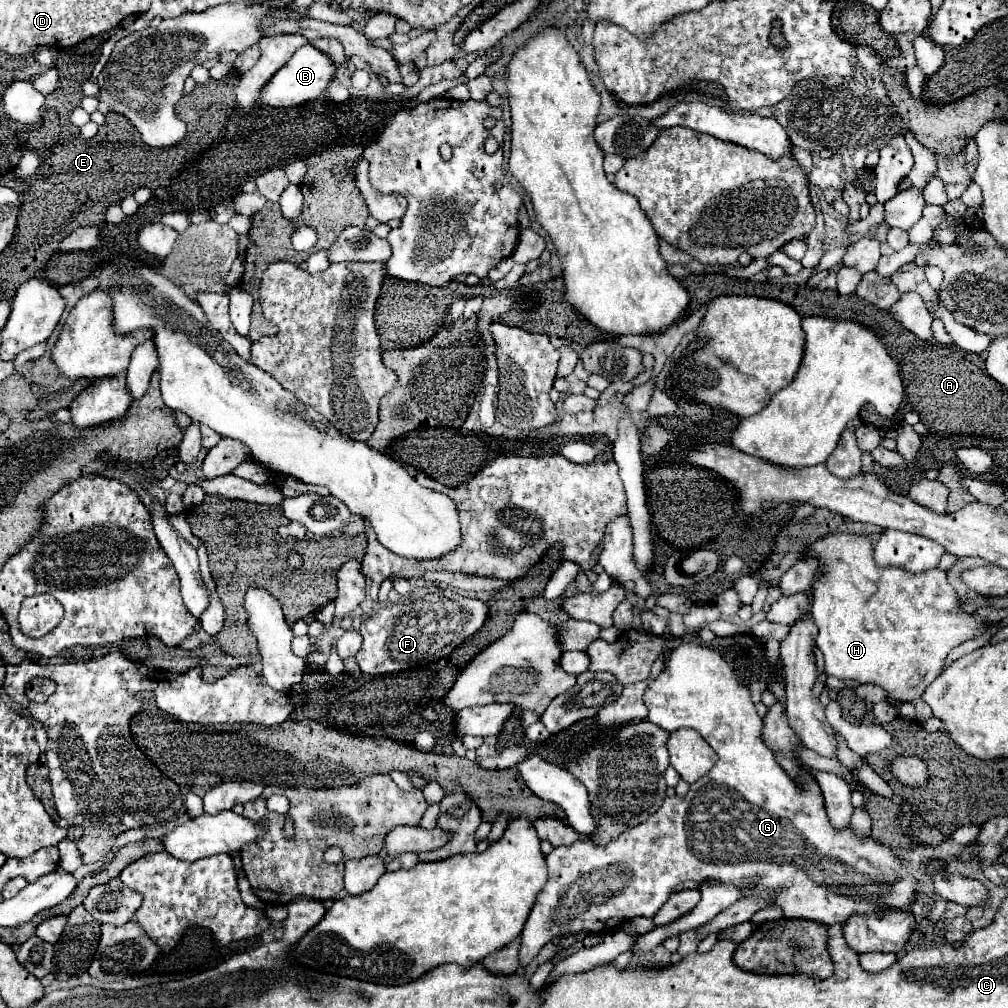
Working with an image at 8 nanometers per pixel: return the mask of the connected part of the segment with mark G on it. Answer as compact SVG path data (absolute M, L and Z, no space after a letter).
M682 642L676 648L672 648L672 652L668 656L668 662L664 664L664 670L652 682L652 686L646 690L644 704L648 708L648 720L654 722L660 728L694 728L708 744L714 744L714 752L718 754L718 762L714 764L714 768L706 776L702 776L700 780L696 780L690 786L686 796L676 794L672 798L666 798L662 808L656 814L652 814L646 822L638 824L636 828L626 830L624 834L620 834L616 840L608 842L606 846L596 846L588 838L582 836L574 844L558 846L548 854L548 858L546 858L546 862L548 862L548 884L544 886L544 892L538 894L536 906L532 908L532 912L530 912L530 916L528 916L526 924L524 924L522 936L520 936L522 938L522 946L520 946L520 964L522 966L528 966L538 956L542 946L546 942L550 942L552 938L560 936L560 934L572 934L572 932L574 934L580 934L580 932L606 934L606 932L612 932L614 928L620 928L624 922L628 922L632 918L640 918L640 916L652 918L656 914L656 910L666 902L672 888L676 884L682 884L682 882L702 884L702 882L710 880L710 882L722 882L722 884L740 886L742 898L752 898L752 896L760 896L760 894L772 896L770 906L780 906L786 918L808 918L808 920L818 920L818 922L824 922L824 924L844 922L844 918L850 918L852 914L868 914L868 912L878 912L878 910L910 910L910 906L914 904L914 900L918 896L918 880L906 868L904 860L900 856L896 856L890 846L884 846L884 842L878 842L872 836L856 834L852 830L852 826L846 826L842 830L832 826L832 822L830 822L830 818L826 814L826 808L824 808L824 796L822 796L820 786L816 784L814 776L812 776L812 784L806 784L806 782L800 784L780 766L780 762L776 760L776 752L772 748L768 748L764 738L762 738L764 722L756 714L756 706L750 700L748 686L744 682L740 682L734 668L730 668L730 664L716 650L710 650L710 648L694 644L694 642Z

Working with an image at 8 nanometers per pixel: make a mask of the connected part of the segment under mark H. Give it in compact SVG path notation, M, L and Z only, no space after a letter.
M828 534L812 546L810 554L820 558L824 572L822 580L814 584L812 596L812 614L820 628L816 646L824 654L824 672L828 676L842 682L878 684L886 692L886 702L910 702L916 708L918 722L922 722L930 718L930 708L924 706L926 702L922 700L926 686L940 674L950 650L984 634L988 620L962 608L962 600L948 584L944 570L936 568L928 570L928 574L908 574L896 568L880 570L872 562L872 550L870 538L858 534Z

